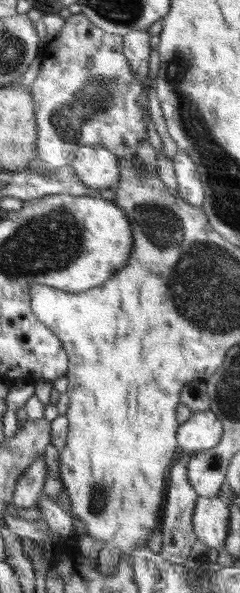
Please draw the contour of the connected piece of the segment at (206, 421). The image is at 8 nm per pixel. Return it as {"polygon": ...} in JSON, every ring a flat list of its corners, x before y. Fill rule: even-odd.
{"polygon":[[211,410,194,412,183,425,178,426,178,454,191,458,197,452,211,449,219,443,222,433,223,426,216,413]]}

